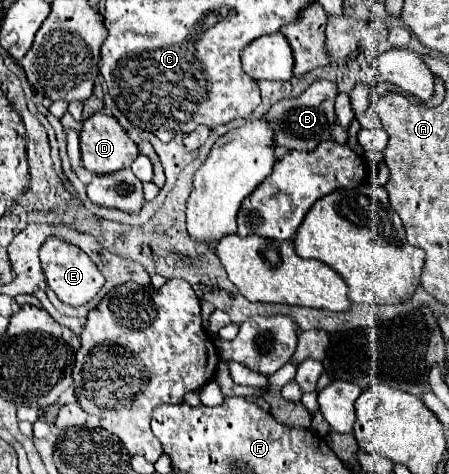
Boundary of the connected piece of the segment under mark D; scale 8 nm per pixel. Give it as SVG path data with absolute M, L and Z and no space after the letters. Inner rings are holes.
M97 112L83 122L79 140L81 140L83 166L93 174L107 174L107 172L117 172L117 170L129 168L133 164L135 156L139 154L137 144L127 136L127 132L121 128L117 118L111 114L103 114L103 112Z

